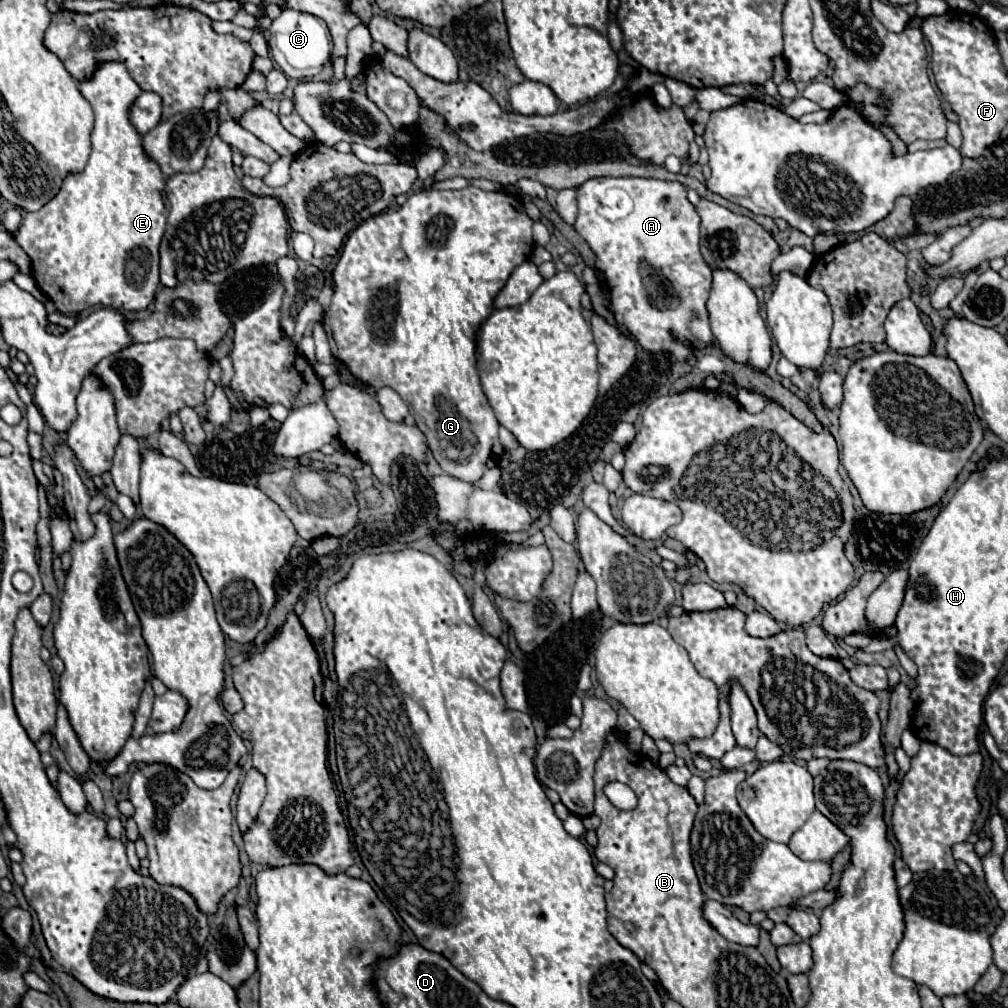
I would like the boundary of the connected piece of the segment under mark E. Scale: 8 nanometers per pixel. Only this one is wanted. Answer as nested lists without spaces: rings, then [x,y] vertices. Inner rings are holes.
[[[112,61],[112,63],[102,63],[94,77],[88,79],[88,81],[82,81],[80,83],[80,93],[88,99],[88,103],[92,105],[94,109],[94,115],[96,115],[96,123],[94,123],[94,131],[92,131],[92,155],[88,159],[88,165],[84,169],[84,173],[78,173],[78,175],[68,175],[64,179],[64,185],[60,189],[60,193],[50,201],[46,203],[40,211],[36,213],[24,213],[24,219],[22,219],[22,225],[20,229],[16,231],[16,243],[26,251],[26,255],[30,257],[32,261],[32,277],[38,285],[38,289],[56,305],[56,309],[66,315],[66,313],[80,313],[84,309],[90,309],[94,305],[102,305],[102,307],[108,307],[108,309],[118,309],[118,311],[128,311],[128,313],[134,313],[134,311],[144,311],[156,297],[158,293],[158,287],[160,287],[160,279],[158,279],[158,245],[160,245],[160,239],[164,235],[164,229],[166,229],[166,199],[164,199],[164,183],[166,183],[166,177],[162,175],[160,167],[144,153],[142,149],[142,137],[136,133],[136,129],[132,127],[130,123],[130,105],[136,101],[136,97],[142,93],[142,89],[136,85],[136,81],[128,75],[126,67],[118,61]]]

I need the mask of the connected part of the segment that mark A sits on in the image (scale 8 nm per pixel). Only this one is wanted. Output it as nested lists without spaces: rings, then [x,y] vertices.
[[[598,177],[598,179],[586,181],[576,191],[578,191],[578,219],[574,223],[574,229],[582,235],[582,239],[590,245],[590,249],[596,255],[596,269],[604,275],[604,283],[608,285],[604,289],[610,293],[608,309],[612,311],[618,325],[628,329],[628,333],[634,337],[634,341],[648,353],[666,353],[668,357],[672,357],[672,361],[678,361],[678,363],[686,363],[694,355],[694,349],[704,349],[704,347],[714,345],[714,335],[710,331],[710,319],[708,319],[708,309],[706,309],[706,301],[708,301],[710,289],[712,289],[712,269],[704,263],[700,249],[698,249],[700,217],[698,217],[694,205],[686,197],[686,187],[680,185],[678,181],[660,181],[660,179],[642,179],[642,177],[616,177],[616,179],[614,177]]]

